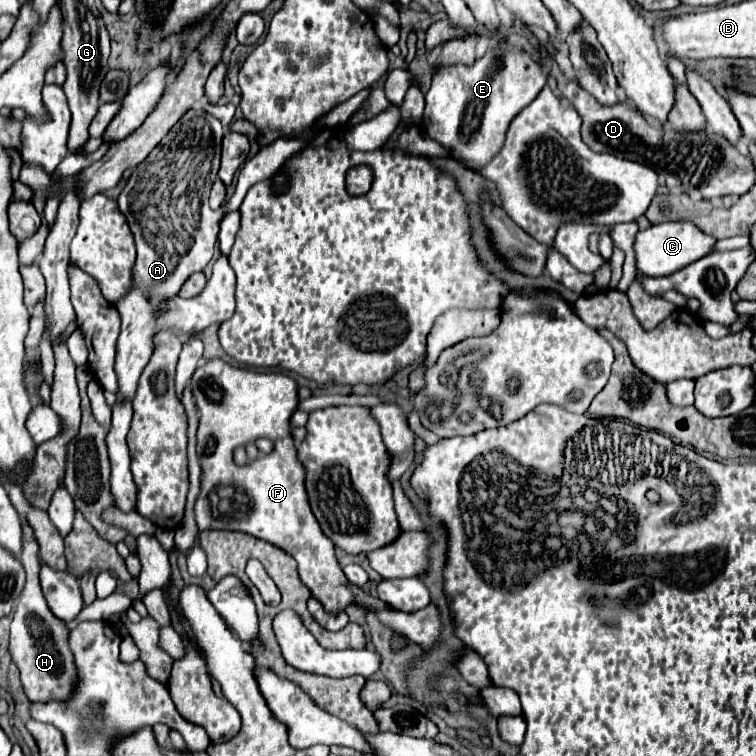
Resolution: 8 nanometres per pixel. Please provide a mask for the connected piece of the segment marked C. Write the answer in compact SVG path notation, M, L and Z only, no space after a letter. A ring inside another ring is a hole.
M679 221L679 223L659 223L659 225L651 225L649 229L643 229L637 233L635 237L635 267L637 271L641 271L647 277L663 277L663 275L671 275L683 267L687 267L689 263L701 259L703 255L711 253L715 239L701 233L693 223L689 221Z

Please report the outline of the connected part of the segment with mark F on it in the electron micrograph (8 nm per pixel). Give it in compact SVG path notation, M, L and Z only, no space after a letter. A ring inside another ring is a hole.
M209 359L191 379L191 393L199 409L197 457L203 469L201 491L195 501L199 531L229 529L243 531L287 551L299 563L299 577L327 611L345 609L353 601L345 587L345 575L335 559L333 543L327 539L311 513L305 493L305 473L297 461L295 443L289 433L289 417L297 407L297 383L281 373L255 373L231 367L221 359ZM259 437L273 441L273 451L249 461L245 467L233 463L233 449Z

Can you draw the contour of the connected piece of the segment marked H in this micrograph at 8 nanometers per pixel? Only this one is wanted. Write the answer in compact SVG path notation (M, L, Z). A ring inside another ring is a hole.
M23 519L23 551L21 561L27 573L25 589L19 597L17 611L13 613L11 621L11 637L9 637L9 655L13 663L21 671L21 683L25 689L25 695L29 701L51 701L51 699L63 699L69 695L71 685L75 683L75 665L71 651L67 647L67 635L65 623L51 615L45 597L41 593L39 585L39 545L35 541L33 529L29 527L27 519Z

